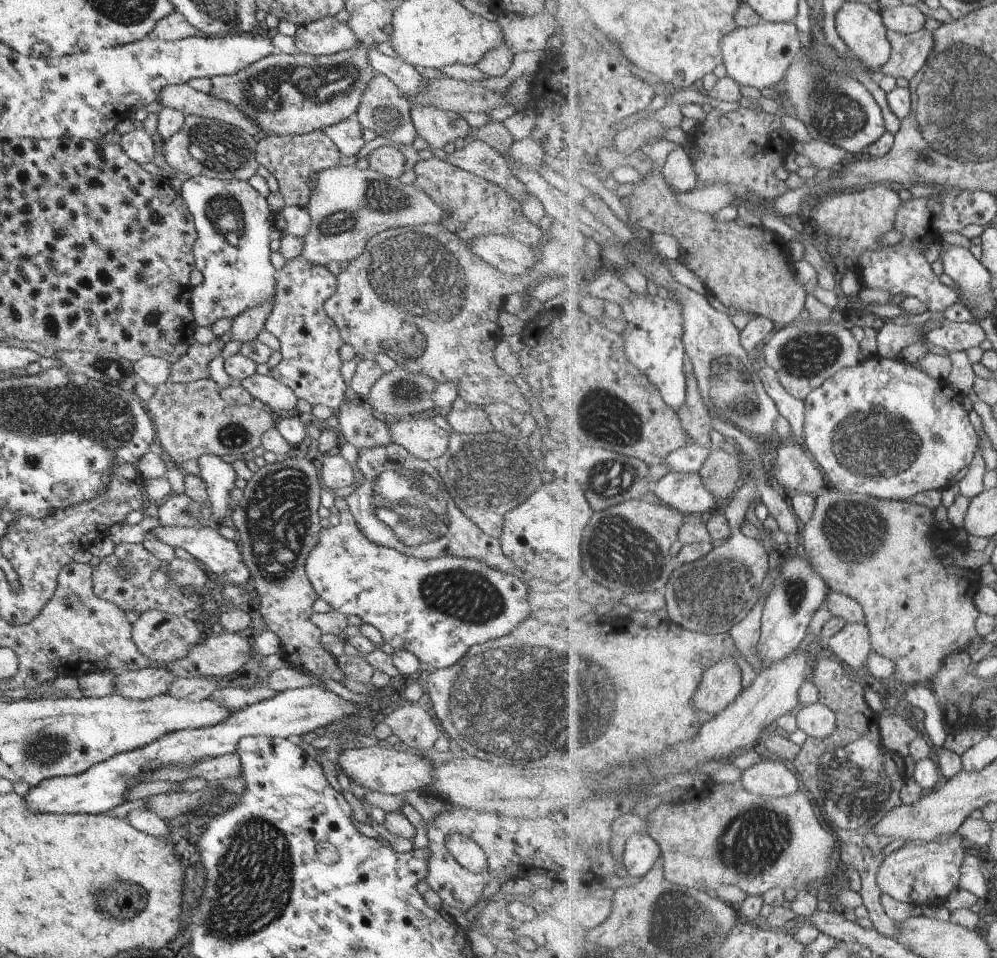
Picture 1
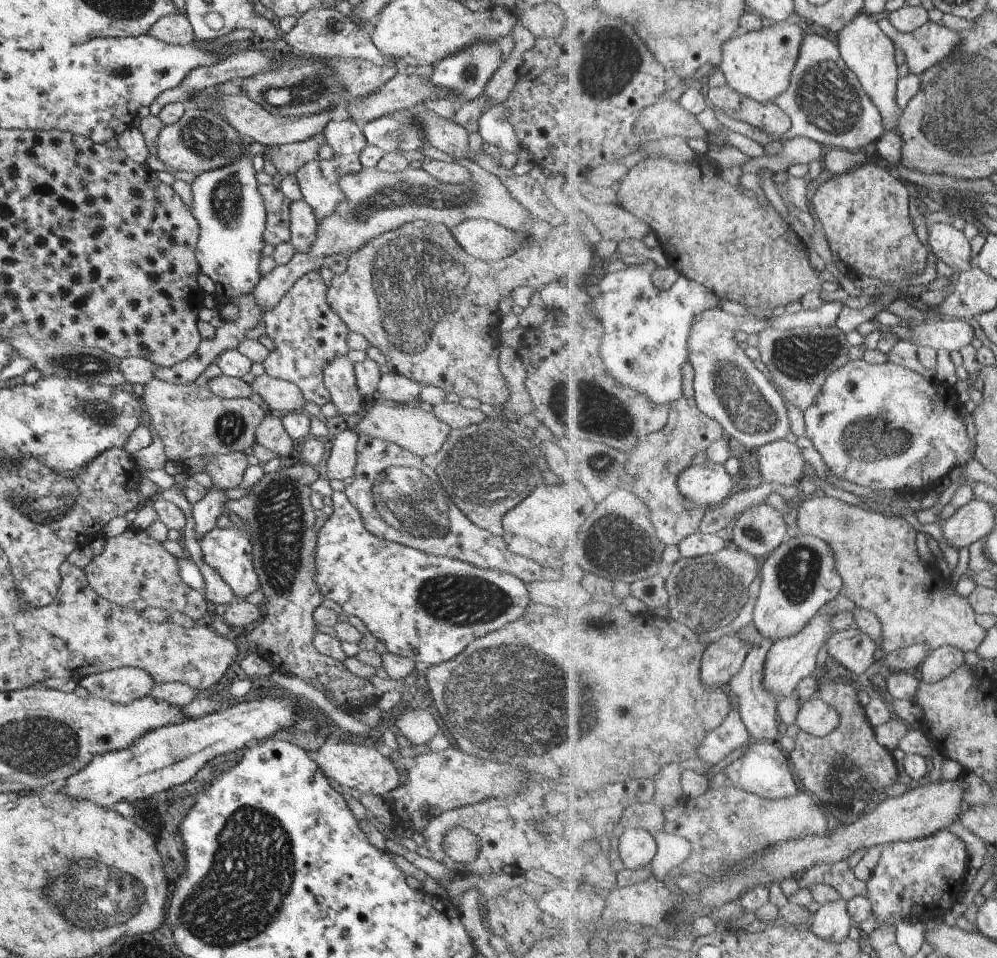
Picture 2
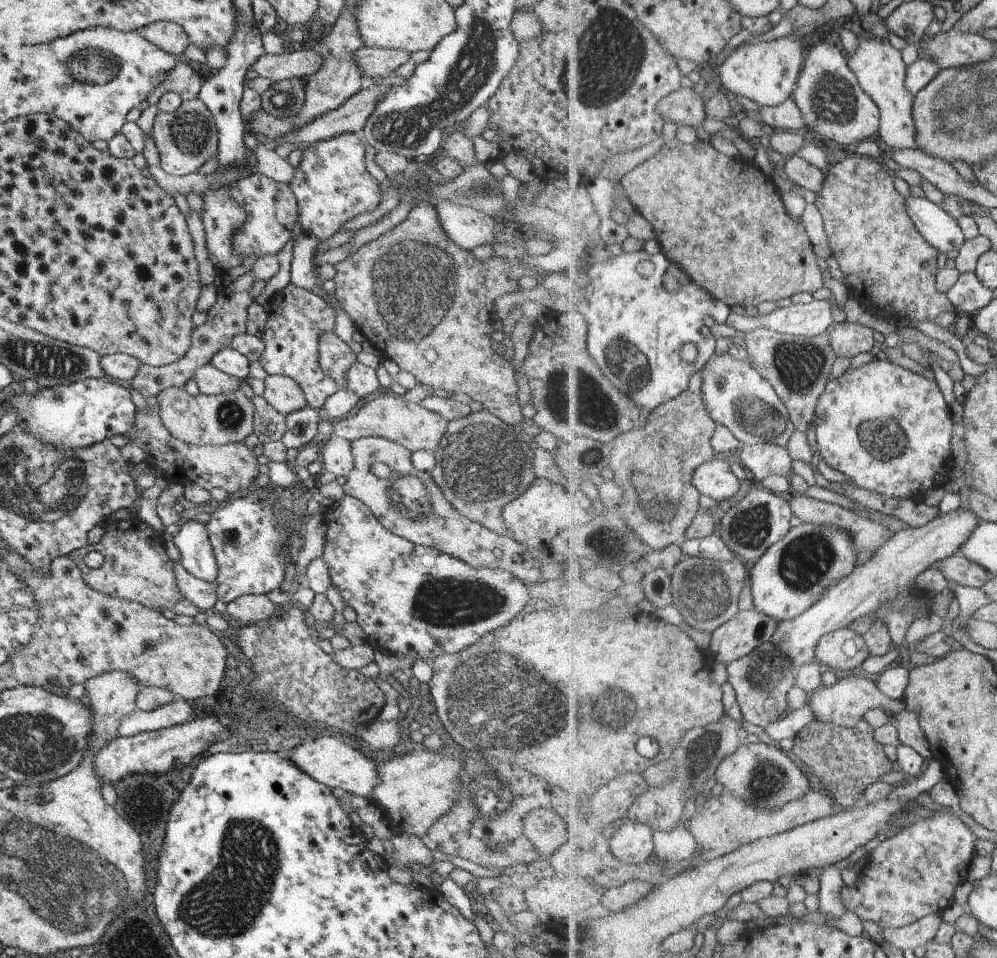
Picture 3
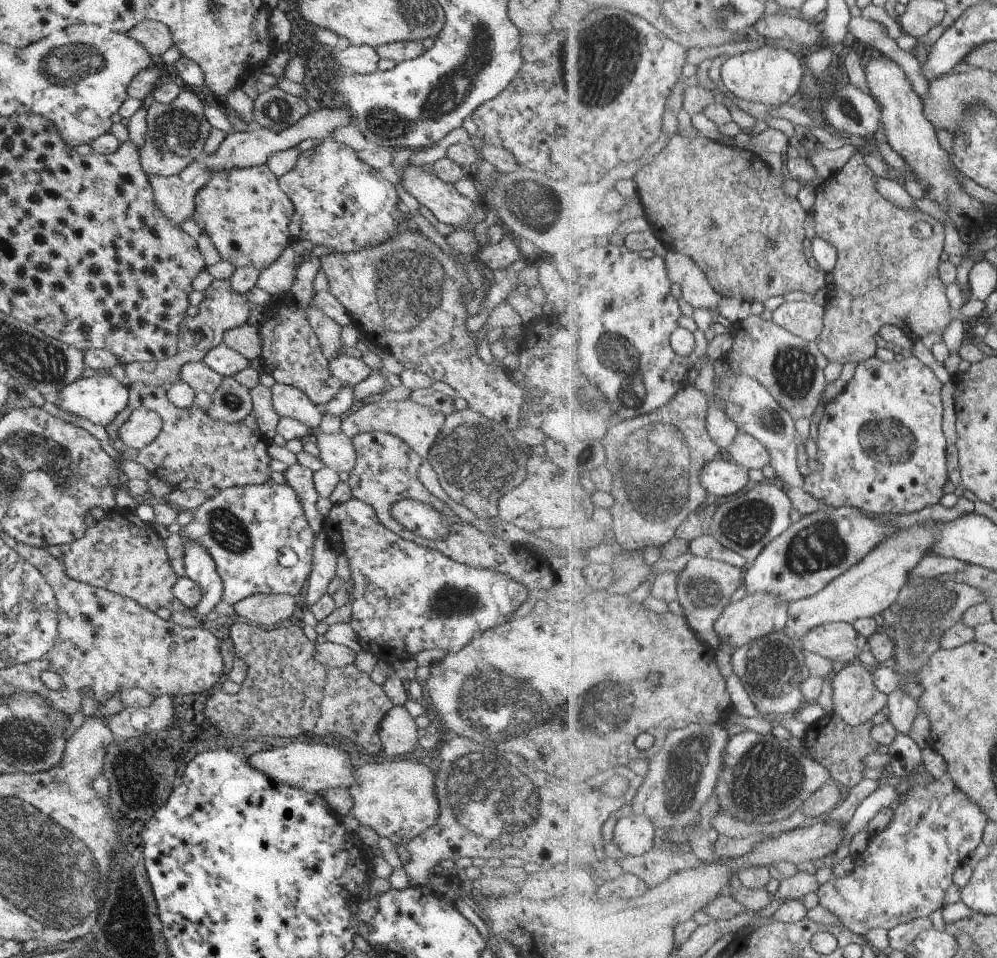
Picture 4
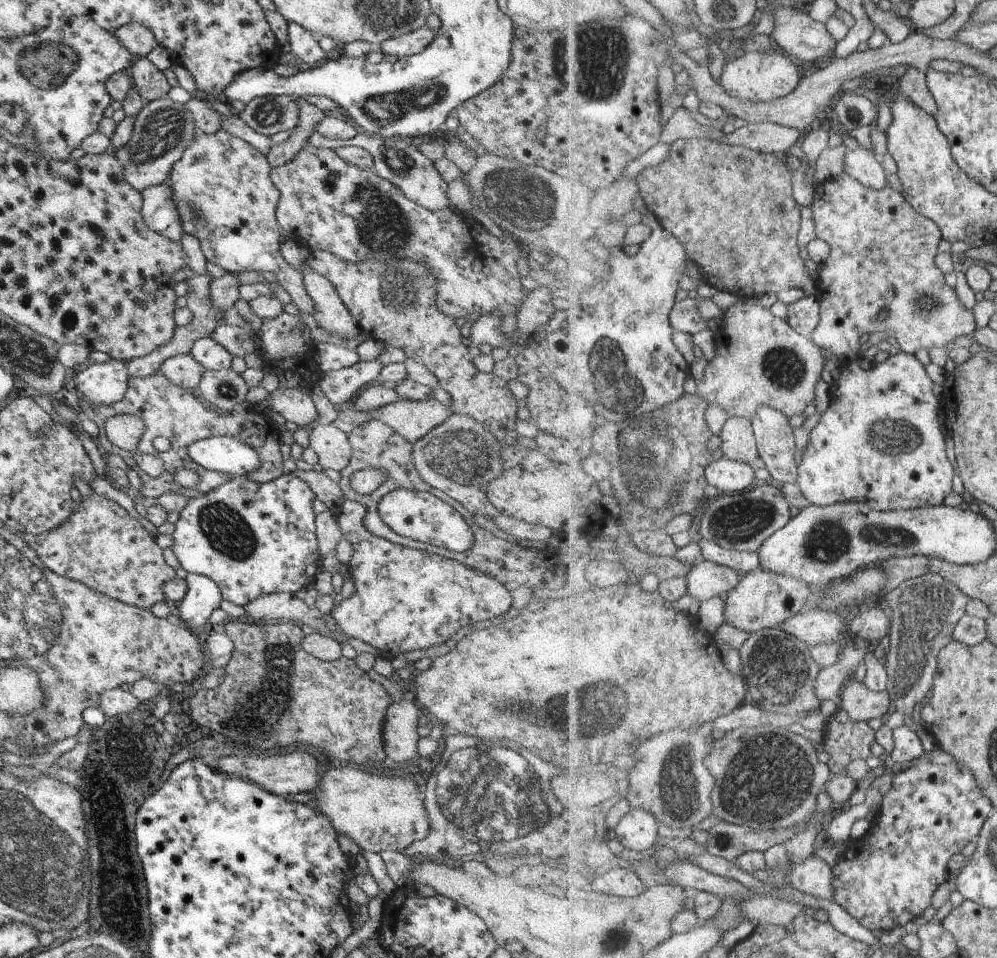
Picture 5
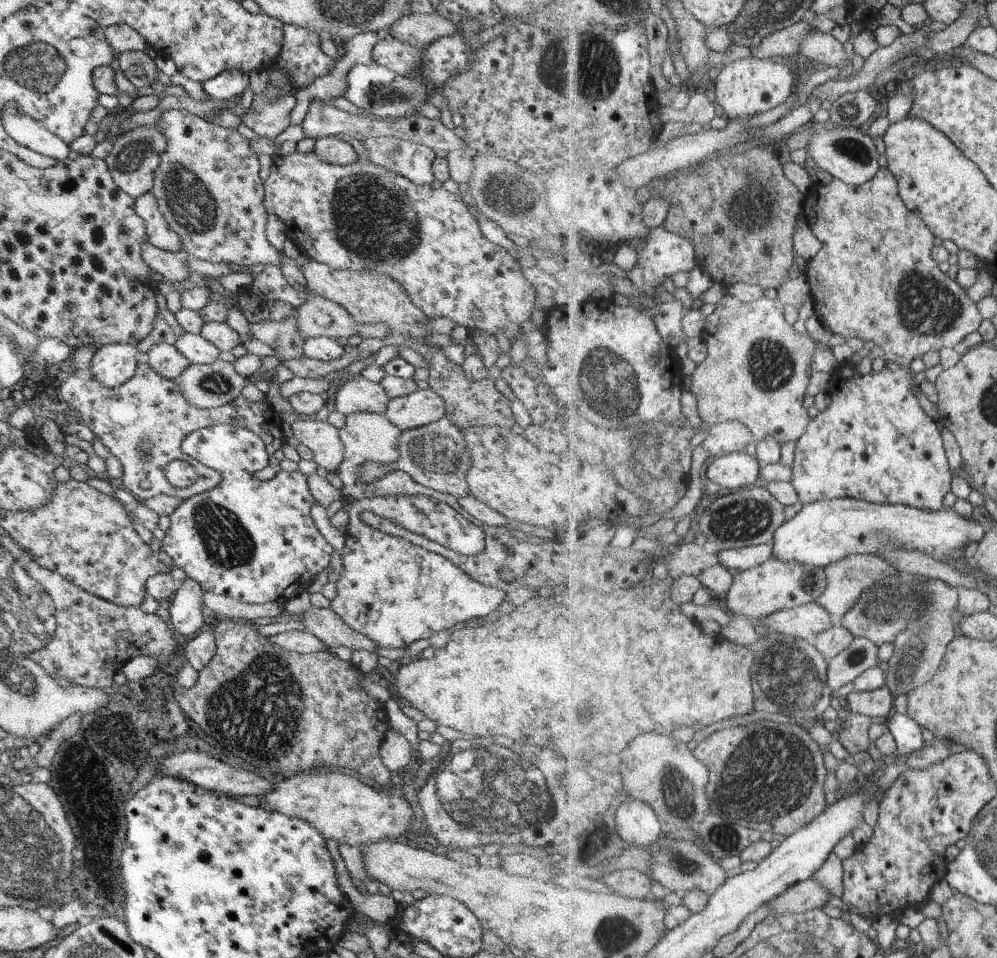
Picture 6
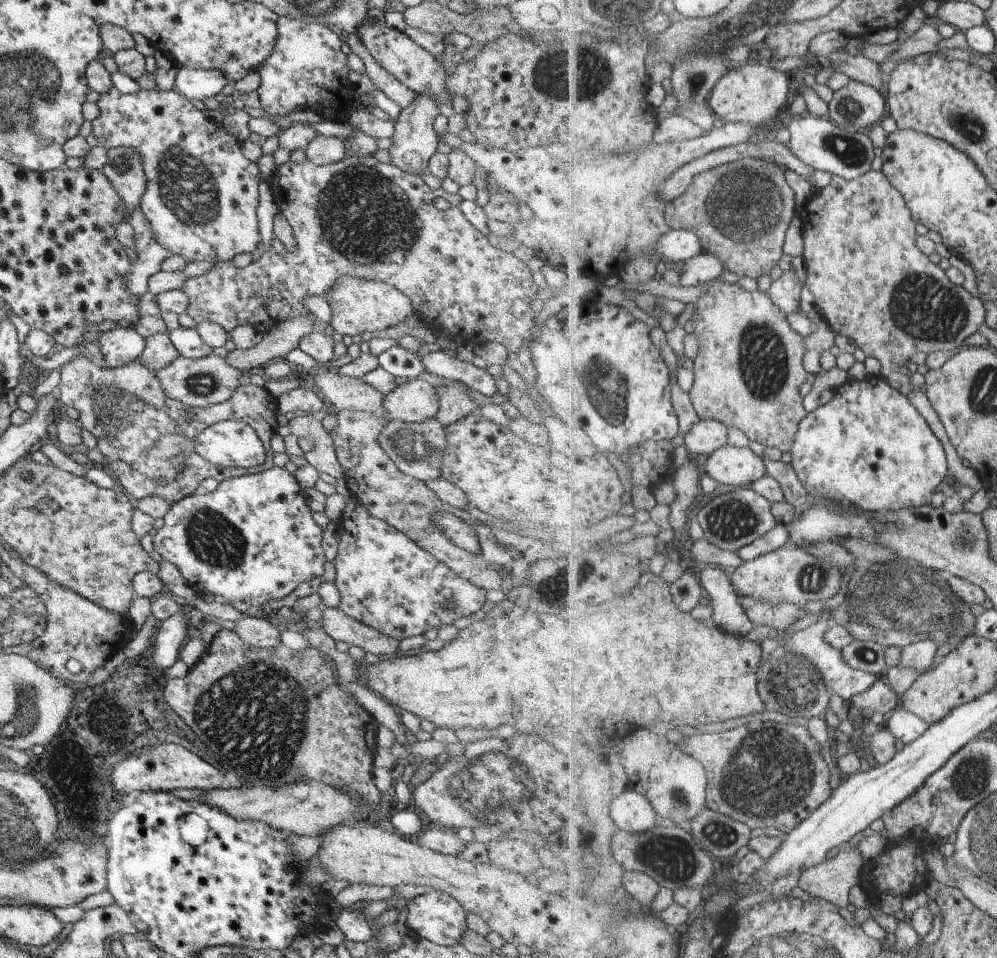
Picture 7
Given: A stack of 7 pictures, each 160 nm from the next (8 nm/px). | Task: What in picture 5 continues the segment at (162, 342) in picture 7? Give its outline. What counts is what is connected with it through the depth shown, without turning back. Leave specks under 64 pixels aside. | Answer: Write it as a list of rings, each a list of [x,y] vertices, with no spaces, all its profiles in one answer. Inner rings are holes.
[[[190,354],[170,357],[162,363],[157,372],[169,382],[183,390],[196,388],[201,375],[206,371]]]

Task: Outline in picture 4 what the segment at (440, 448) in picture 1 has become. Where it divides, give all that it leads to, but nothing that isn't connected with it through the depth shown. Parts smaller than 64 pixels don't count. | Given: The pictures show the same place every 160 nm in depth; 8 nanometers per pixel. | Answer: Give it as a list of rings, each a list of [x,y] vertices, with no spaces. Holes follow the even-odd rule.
[[[380,398],[355,410],[351,415],[347,414],[339,425],[339,430],[347,438],[352,439],[356,434],[367,431],[381,431],[400,438],[411,450],[414,450],[420,458],[427,458],[428,450],[432,447],[435,437],[438,435],[444,422],[441,413],[429,410],[426,407],[413,403],[410,398],[402,401],[386,401]]]

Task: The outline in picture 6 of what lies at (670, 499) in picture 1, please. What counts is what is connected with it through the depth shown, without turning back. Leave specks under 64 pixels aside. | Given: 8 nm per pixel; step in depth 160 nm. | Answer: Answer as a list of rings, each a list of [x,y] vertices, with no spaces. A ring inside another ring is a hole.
[[[746,452],[726,454],[708,466],[706,474],[712,482],[716,482],[729,490],[742,490],[753,487],[759,480],[761,463],[755,455]]]

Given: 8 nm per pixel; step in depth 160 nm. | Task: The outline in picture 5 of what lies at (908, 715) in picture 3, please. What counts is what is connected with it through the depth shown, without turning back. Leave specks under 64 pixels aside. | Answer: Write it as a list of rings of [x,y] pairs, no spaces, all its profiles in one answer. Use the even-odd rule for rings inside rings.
[[[933,572],[891,586],[884,594],[883,603],[891,612],[889,650],[887,658],[883,659],[889,676],[885,691],[892,701],[887,720],[889,728],[895,730],[902,727],[905,718],[915,712],[917,704],[925,702],[938,669],[938,654],[953,640],[952,634],[957,623],[967,614],[966,608],[970,600],[971,597],[955,583]]]

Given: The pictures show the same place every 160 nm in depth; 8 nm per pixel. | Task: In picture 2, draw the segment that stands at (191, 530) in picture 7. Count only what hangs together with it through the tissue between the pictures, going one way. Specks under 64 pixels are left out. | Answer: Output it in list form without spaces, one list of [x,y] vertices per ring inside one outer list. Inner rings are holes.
[[[237,522],[233,527],[235,528],[221,529],[215,526],[197,538],[197,543],[199,544],[199,550],[201,550],[203,562],[223,579],[223,582],[229,586],[234,596],[243,598],[247,594],[255,592],[260,586],[252,565],[247,529]]]

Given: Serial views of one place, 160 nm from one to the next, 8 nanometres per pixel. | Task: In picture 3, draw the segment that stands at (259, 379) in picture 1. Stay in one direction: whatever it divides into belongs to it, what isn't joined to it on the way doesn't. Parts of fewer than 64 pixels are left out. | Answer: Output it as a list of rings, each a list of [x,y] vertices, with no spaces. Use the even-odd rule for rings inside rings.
[[[267,375],[262,397],[282,415],[307,406],[304,392],[292,378],[285,375]]]

